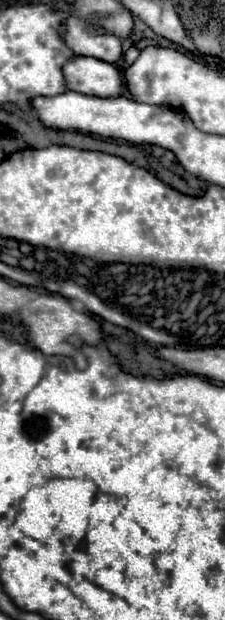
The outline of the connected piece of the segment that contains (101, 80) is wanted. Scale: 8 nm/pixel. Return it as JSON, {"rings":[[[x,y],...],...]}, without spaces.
{"rings":[[[73,56],[63,64],[67,90],[89,96],[119,96],[123,92],[121,72],[103,60],[91,56]]]}

